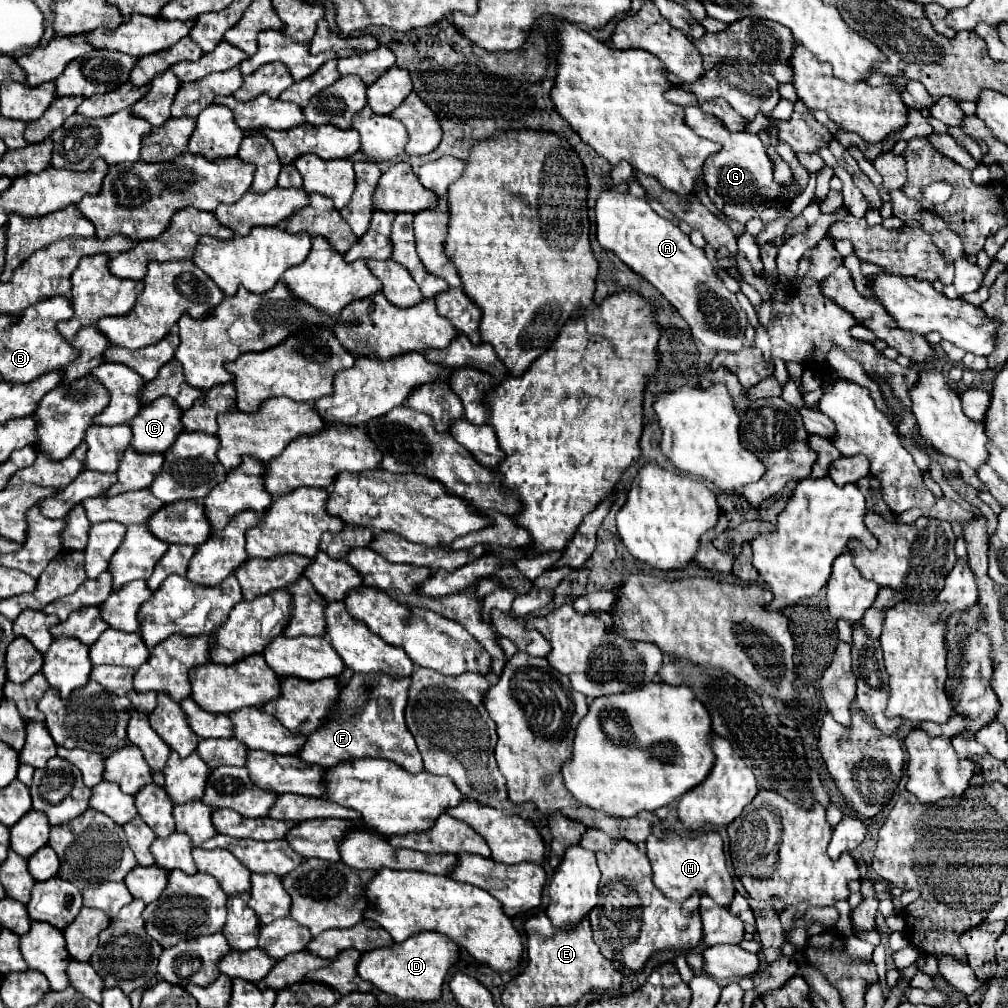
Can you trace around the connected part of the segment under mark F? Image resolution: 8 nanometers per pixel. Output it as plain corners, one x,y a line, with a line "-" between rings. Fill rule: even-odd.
358,673
352,677
352,683
348,683
348,687
340,693
330,715
322,721
322,725
316,731
304,735
306,741
298,751
298,757
302,761
320,767
334,767
336,763
342,761
374,757
394,761
410,773
422,771
422,757
416,749
412,733
406,729
404,723
404,707
410,677
394,679
388,677
386,673
374,673
372,681
378,683
368,687
366,681
364,683
360,681

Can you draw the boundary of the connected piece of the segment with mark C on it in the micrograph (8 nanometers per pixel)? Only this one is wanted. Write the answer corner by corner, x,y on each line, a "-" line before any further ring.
160,397
142,405
138,415
130,421
130,447
136,453
164,453
182,431
180,415
182,411
170,397

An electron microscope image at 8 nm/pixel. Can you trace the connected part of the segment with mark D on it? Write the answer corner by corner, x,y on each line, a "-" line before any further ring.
422,931
410,935
402,943
362,953
356,965
356,973
364,981
374,983
376,989
396,995
400,1001
430,1003
440,997
442,981
456,959
458,959
458,945
450,937
436,931

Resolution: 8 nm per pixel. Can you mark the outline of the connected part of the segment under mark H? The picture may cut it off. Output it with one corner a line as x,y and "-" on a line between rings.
666,831
662,837
650,835
646,839
646,853
654,871
654,885
666,893
670,899
684,901
690,893
708,893
718,905
730,905
734,897
732,877
728,873
722,837
716,831
698,833
694,837
680,835
676,831

